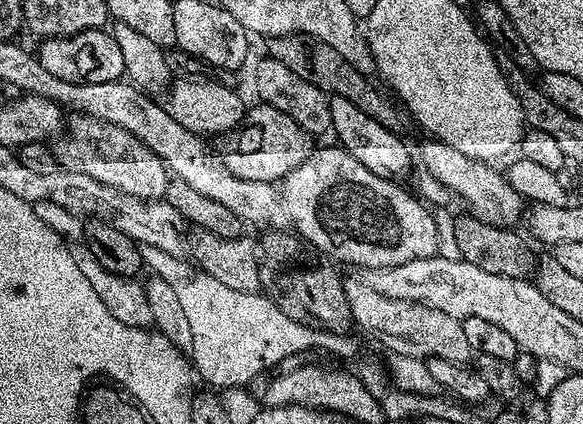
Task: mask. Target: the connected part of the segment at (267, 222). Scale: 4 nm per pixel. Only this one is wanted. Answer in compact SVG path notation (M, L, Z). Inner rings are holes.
M130 80L104 84L74 82L73 109L89 117L110 121L132 132L160 158L173 177L184 180L186 184L192 184L196 192L224 204L226 208L236 212L236 216L240 216L244 224L250 225L251 222L254 226L262 226L261 228L285 227L284 224L288 222L286 204L277 185L240 180L240 176L231 172L219 155L217 158L209 153L209 148L202 144L203 139L199 135L184 128L184 124L172 120L165 105L157 106L144 93L146 92L143 89Z

